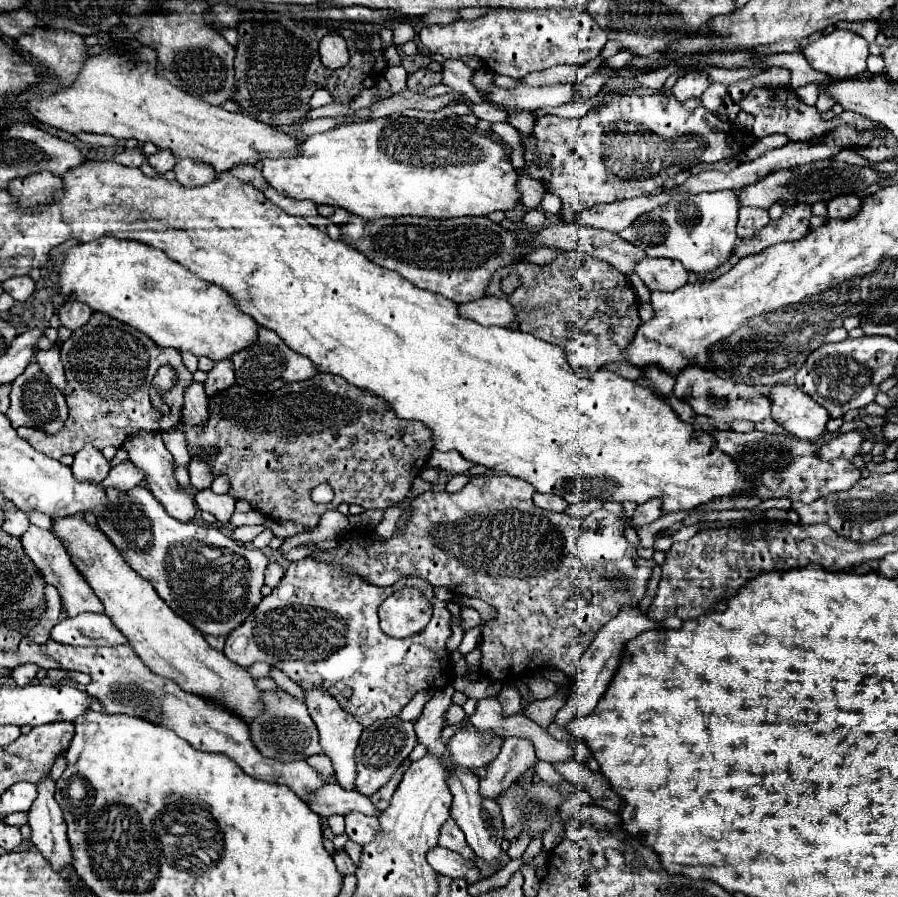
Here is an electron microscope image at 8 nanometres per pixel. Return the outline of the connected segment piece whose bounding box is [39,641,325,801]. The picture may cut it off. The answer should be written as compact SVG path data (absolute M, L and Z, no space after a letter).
M47 641L39 647L45 655L49 655L53 661L57 661L61 669L89 673L91 683L87 685L87 693L99 699L105 713L129 713L129 715L145 717L147 721L153 721L153 723L161 723L165 727L173 729L181 739L191 743L191 747L195 747L199 751L225 753L247 775L251 775L255 779L287 785L303 801L309 801L311 793L317 793L325 785L325 779L311 765L307 765L307 761L285 763L285 761L275 761L275 759L263 757L259 753L259 749L255 749L255 743L249 737L249 727L243 725L243 721L239 717L235 717L231 711L227 711L215 703L205 701L203 697L197 697L193 693L183 691L175 681L169 681L165 677L155 675L135 655L131 645L71 647L71 645L59 645L57 641Z

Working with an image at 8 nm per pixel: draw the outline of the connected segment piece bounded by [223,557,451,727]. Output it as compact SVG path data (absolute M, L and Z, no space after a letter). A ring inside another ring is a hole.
M305 557L297 563L291 563L285 571L281 583L273 589L271 595L263 597L257 609L247 617L243 625L239 625L229 637L223 653L237 665L251 667L257 661L265 661L271 667L283 671L291 681L295 681L303 691L323 689L331 693L345 709L351 713L363 727L387 717L395 717L413 695L423 689L441 689L451 681L451 661L447 659L445 641L451 637L451 613L445 601L439 601L433 592L433 586L421 577L411 576L399 579L391 587L375 587L371 583L361 581L357 575L347 575L329 563L315 563L311 557ZM417 585L423 593L433 599L433 617L431 623L417 635L407 639L393 639L385 635L379 627L377 609L379 605L395 593L395 587ZM345 689L351 689L351 697L345 697Z

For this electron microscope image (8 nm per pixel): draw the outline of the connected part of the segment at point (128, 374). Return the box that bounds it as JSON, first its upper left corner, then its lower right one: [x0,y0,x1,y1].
[17,313,193,459]

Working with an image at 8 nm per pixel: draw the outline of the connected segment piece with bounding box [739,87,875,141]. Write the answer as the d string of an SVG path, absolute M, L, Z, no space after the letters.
M779 87L775 91L769 91L769 89L757 89L757 91L751 91L741 103L741 109L745 113L751 113L755 117L755 125L753 125L753 133L755 137L765 137L765 135L773 135L773 133L783 133L787 135L791 141L809 141L813 137L821 137L825 135L829 129L837 127L837 125L843 125L843 123L851 123L855 125L857 129L873 129L875 123L865 119L863 115L859 113L851 113L851 111L843 111L841 115L835 115L831 121L823 121L817 113L815 107L809 107L805 105L803 101L799 101L799 97L795 95L795 91L791 89L785 89L785 87Z

